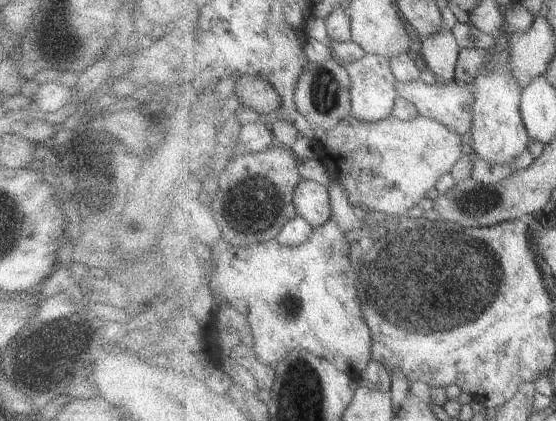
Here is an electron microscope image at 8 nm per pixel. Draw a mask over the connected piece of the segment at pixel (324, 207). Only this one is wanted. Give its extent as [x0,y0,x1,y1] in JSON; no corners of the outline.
[295,179,332,228]

